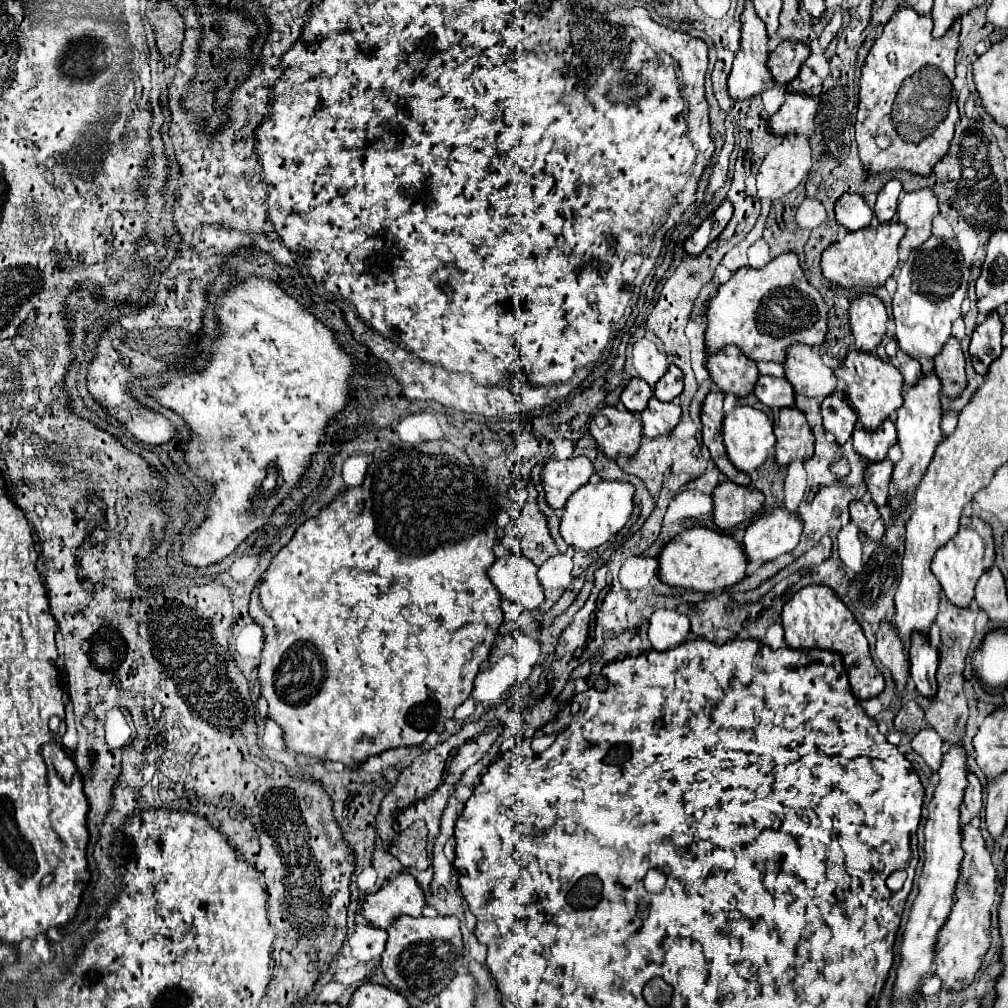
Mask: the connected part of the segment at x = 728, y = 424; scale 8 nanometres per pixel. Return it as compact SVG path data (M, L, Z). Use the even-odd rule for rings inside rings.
M737 406L723 420L723 442L725 442L727 456L733 462L733 466L751 474L753 470L757 470L767 460L771 448L775 446L773 424L763 410L757 410L751 406Z

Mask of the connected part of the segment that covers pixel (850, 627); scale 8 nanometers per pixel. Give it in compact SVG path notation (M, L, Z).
M805 586L783 606L781 618L785 630L785 644L789 648L821 648L841 654L849 674L851 690L859 700L869 700L883 692L883 676L871 660L869 644L863 636L859 622L853 618L851 610L837 598L837 594L829 586Z

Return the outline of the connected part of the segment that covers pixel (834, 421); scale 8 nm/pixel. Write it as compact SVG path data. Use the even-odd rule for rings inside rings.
M839 392L827 396L821 402L821 414L823 414L825 430L835 434L835 442L839 446L845 444L851 438L855 424L857 424L857 414L853 412L853 408L845 400L845 396Z

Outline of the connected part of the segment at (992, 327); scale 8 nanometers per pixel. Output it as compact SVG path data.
M997 312L989 314L983 324L979 324L973 332L971 338L971 360L973 360L973 368L977 374L985 374L991 366L991 362L1001 354L1003 346L1001 346L1001 320L997 316Z

